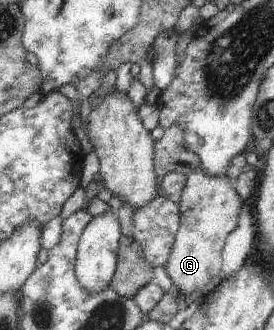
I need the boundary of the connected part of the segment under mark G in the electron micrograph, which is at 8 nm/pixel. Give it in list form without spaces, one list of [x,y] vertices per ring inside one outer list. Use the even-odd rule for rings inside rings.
[[[198,168],[187,176],[187,181],[185,182],[185,187],[178,204],[181,216],[179,220],[179,229],[175,234],[168,262],[166,262],[163,267],[168,278],[172,280],[173,286],[179,290],[180,295],[186,296],[188,302],[193,299],[192,307],[204,301],[205,296],[208,296],[208,294],[214,291],[215,287],[222,282],[219,277],[221,276],[221,268],[223,265],[223,246],[225,245],[228,234],[238,226],[238,214],[242,207],[242,203],[243,200],[236,192],[233,180],[227,175],[219,177],[210,176],[201,168]]]

